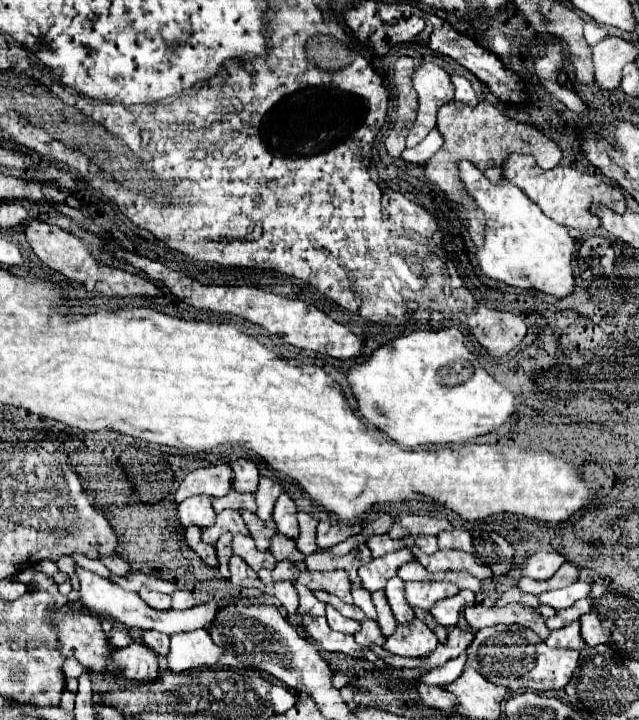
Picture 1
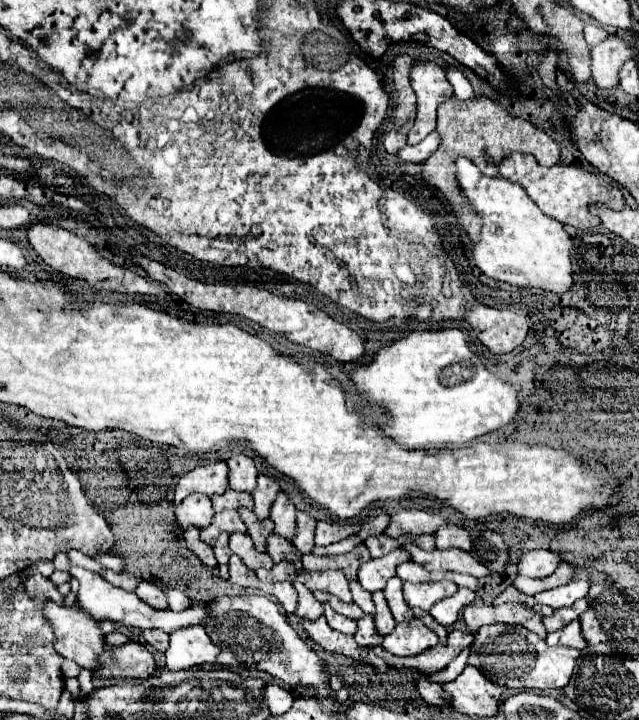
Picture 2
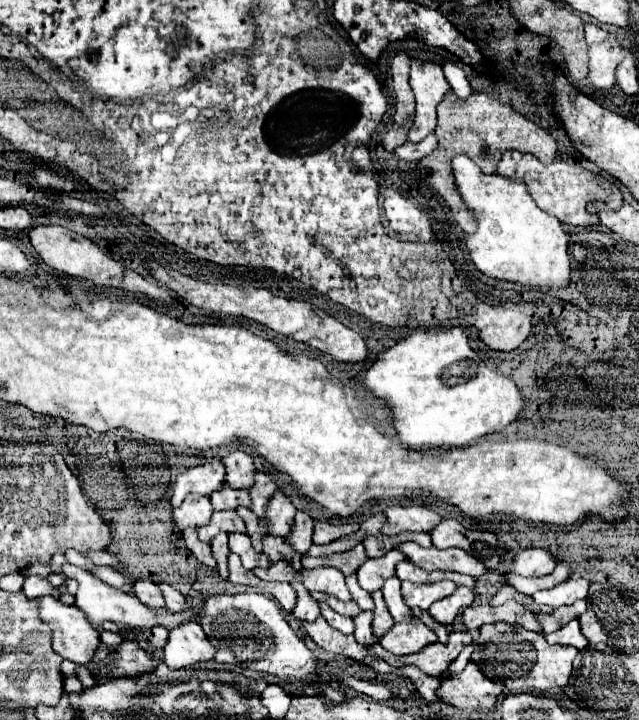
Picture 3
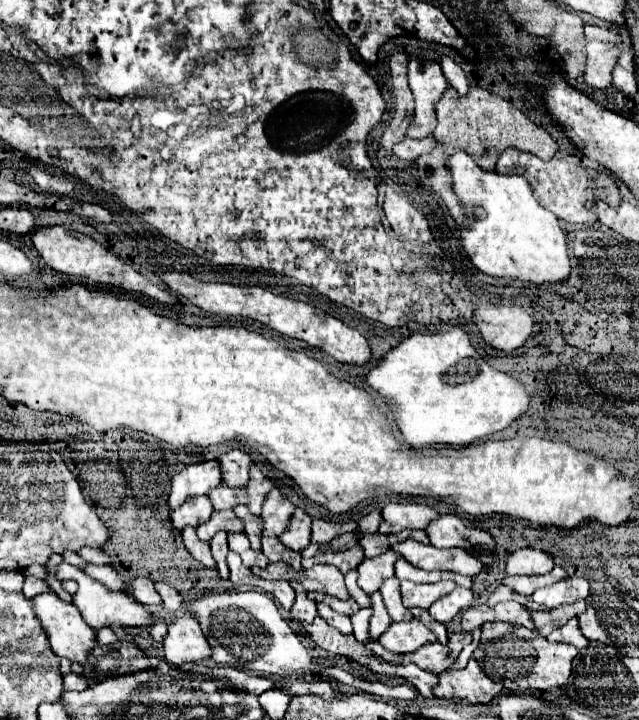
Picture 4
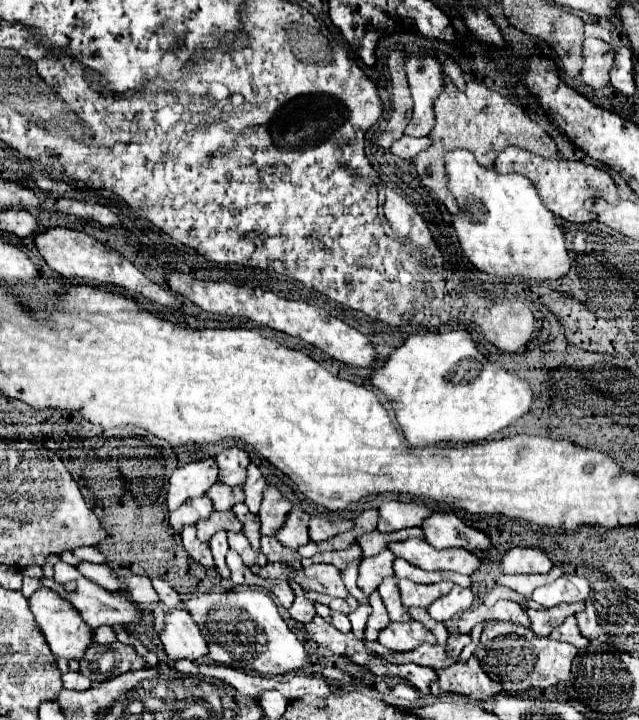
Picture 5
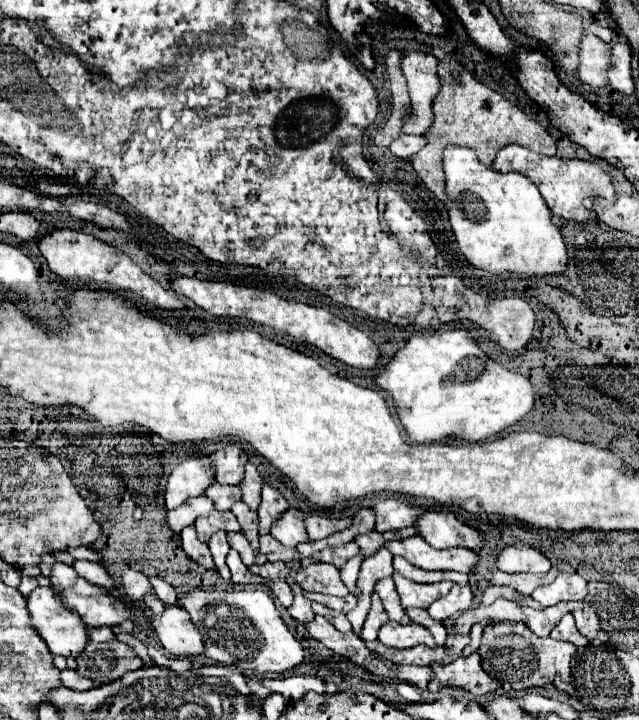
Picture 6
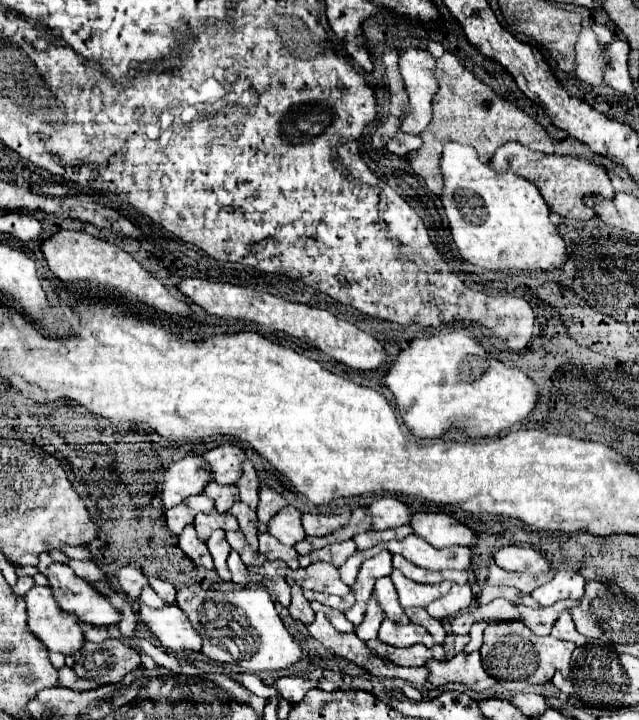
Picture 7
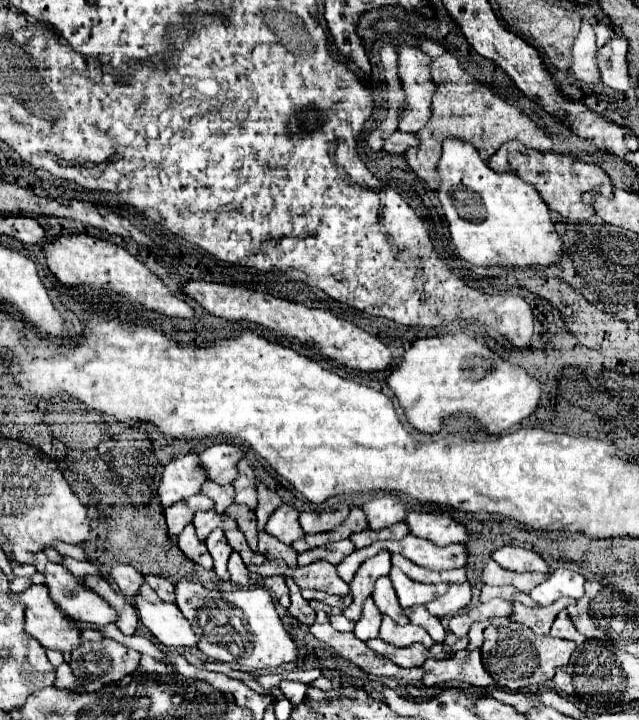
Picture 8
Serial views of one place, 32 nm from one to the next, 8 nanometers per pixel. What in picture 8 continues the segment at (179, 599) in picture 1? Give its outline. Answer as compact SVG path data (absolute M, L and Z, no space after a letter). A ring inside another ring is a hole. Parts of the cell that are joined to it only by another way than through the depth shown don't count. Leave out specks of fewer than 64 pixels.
M146 576L146 582L150 584L150 588L152 588L164 602L174 602L174 584L170 584L166 578Z

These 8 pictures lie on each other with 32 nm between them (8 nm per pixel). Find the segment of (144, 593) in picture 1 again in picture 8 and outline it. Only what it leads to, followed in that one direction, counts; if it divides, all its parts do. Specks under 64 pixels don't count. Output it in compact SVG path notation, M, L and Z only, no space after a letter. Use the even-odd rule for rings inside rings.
M128 564L114 566L110 570L110 580L114 580L118 584L118 588L130 598L134 598L140 592L140 586L144 584L144 576Z

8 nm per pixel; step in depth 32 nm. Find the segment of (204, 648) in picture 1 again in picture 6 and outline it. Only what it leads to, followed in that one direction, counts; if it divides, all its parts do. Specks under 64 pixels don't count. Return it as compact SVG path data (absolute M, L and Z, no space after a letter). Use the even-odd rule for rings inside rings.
M166 608L160 616L150 614L152 628L160 644L172 658L192 658L204 654L204 640L184 608Z

